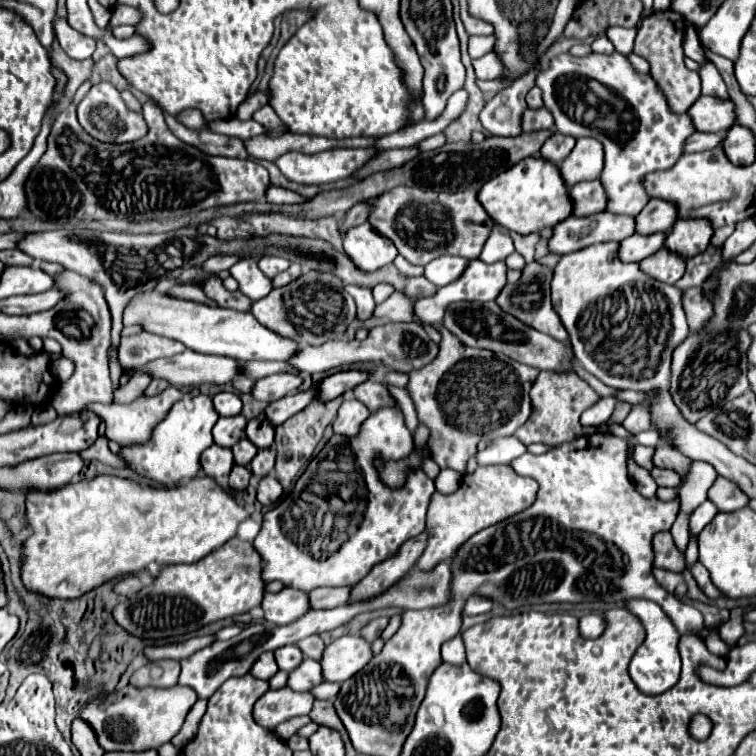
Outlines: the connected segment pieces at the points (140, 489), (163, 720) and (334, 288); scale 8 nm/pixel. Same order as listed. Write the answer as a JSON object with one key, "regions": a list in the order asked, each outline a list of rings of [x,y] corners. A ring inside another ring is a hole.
{"regions":[[[[96,476],[48,494],[32,492],[26,498],[26,526],[32,528],[32,534],[24,540],[20,578],[30,592],[48,598],[74,600],[118,576],[136,574],[150,562],[164,566],[196,562],[228,542],[236,534],[238,524],[248,516],[250,514],[208,476],[192,478],[174,488],[150,488],[116,476]]],[[[126,686],[116,696],[106,696],[104,700],[92,700],[80,714],[96,732],[98,742],[104,750],[124,750],[138,752],[148,748],[160,748],[170,742],[184,724],[186,714],[198,700],[196,692],[188,686],[172,688],[132,688]]],[[[308,270],[292,284],[274,288],[266,298],[254,302],[250,314],[254,314],[262,326],[280,332],[302,346],[320,346],[328,340],[342,338],[348,324],[356,318],[356,304],[352,296],[344,292],[344,284],[338,276]]]]}

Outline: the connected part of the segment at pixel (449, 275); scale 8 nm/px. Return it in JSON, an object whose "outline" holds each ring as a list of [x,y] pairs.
{"outline":[[[438,256],[428,266],[424,266],[424,276],[436,284],[438,288],[454,282],[466,268],[468,260],[456,258],[456,256]]]}

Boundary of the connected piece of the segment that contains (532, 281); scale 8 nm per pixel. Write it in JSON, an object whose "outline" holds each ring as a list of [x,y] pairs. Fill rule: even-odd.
{"outline":[[[526,264],[522,278],[516,284],[506,284],[500,292],[500,296],[496,298],[496,304],[500,304],[500,308],[504,308],[504,312],[516,316],[520,322],[528,324],[530,328],[536,328],[538,332],[544,332],[560,342],[568,340],[568,334],[560,322],[560,318],[556,316],[552,302],[550,302],[550,278],[552,278],[552,270],[538,266],[538,264]]]}

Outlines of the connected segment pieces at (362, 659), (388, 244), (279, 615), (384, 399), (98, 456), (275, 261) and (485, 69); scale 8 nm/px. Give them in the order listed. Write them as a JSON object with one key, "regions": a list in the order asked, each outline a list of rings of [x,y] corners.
{"regions":[[[[346,634],[326,646],[320,660],[324,680],[342,684],[372,660],[372,644],[362,636]]],[[[360,224],[348,228],[342,234],[344,252],[354,260],[354,264],[364,272],[374,272],[386,264],[390,264],[398,250],[386,236],[380,236],[370,224]]],[[[284,588],[276,594],[268,592],[262,600],[264,618],[272,624],[290,624],[310,610],[308,594],[296,588]]],[[[366,380],[364,384],[358,384],[352,392],[354,392],[354,396],[356,396],[360,402],[366,404],[366,408],[368,408],[370,412],[376,412],[376,410],[380,410],[380,408],[384,408],[384,406],[394,406],[394,404],[396,404],[396,400],[394,400],[392,394],[388,392],[388,388],[382,386],[382,384],[378,384],[378,382]]],[[[99,436],[94,444],[80,452],[80,456],[84,460],[98,460],[104,464],[114,468],[126,468],[124,460],[112,453],[108,447],[108,439],[104,436]]],[[[266,256],[264,260],[260,260],[260,262],[258,262],[258,266],[260,266],[260,270],[262,270],[268,278],[272,278],[272,276],[276,276],[278,272],[284,272],[284,270],[290,266],[290,262],[288,262],[288,260],[284,260],[284,258]]],[[[488,52],[486,56],[482,56],[480,60],[472,60],[472,66],[476,70],[476,76],[480,80],[494,80],[502,74],[502,62],[498,60],[498,56],[494,52]]]]}

